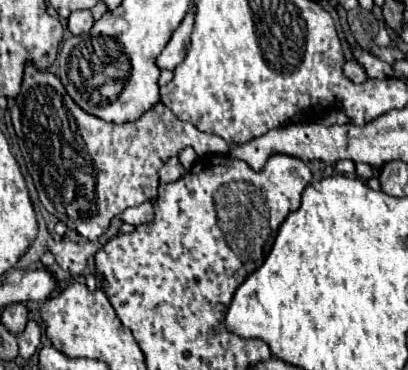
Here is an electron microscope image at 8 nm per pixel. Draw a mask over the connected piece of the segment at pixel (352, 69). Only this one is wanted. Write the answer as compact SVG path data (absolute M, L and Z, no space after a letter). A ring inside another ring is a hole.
M346 61L346 63L344 63L344 75L346 75L348 79L352 79L354 83L362 83L362 81L368 79L368 75L364 73L364 69L362 69L356 61Z

